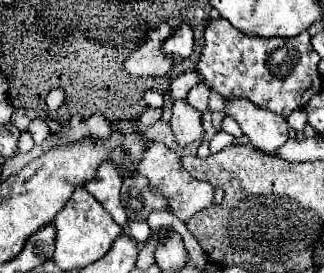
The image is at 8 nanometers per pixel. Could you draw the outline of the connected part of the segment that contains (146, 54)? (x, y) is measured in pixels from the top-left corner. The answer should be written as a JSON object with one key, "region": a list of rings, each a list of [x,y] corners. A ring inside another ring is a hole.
{"region":[[[161,22],[157,28],[147,32],[145,42],[125,58],[125,70],[137,78],[161,78],[173,68],[173,54],[163,54],[161,46],[173,36],[173,28]]]}

